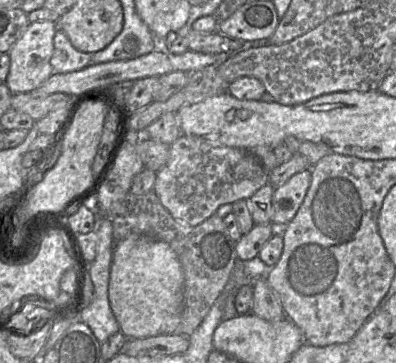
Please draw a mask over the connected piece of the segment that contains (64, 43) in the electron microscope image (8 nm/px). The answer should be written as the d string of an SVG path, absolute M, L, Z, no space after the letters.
M57 29L54 35L53 46L51 65L54 73L79 71L90 64L92 54L74 48L66 34L60 29Z

